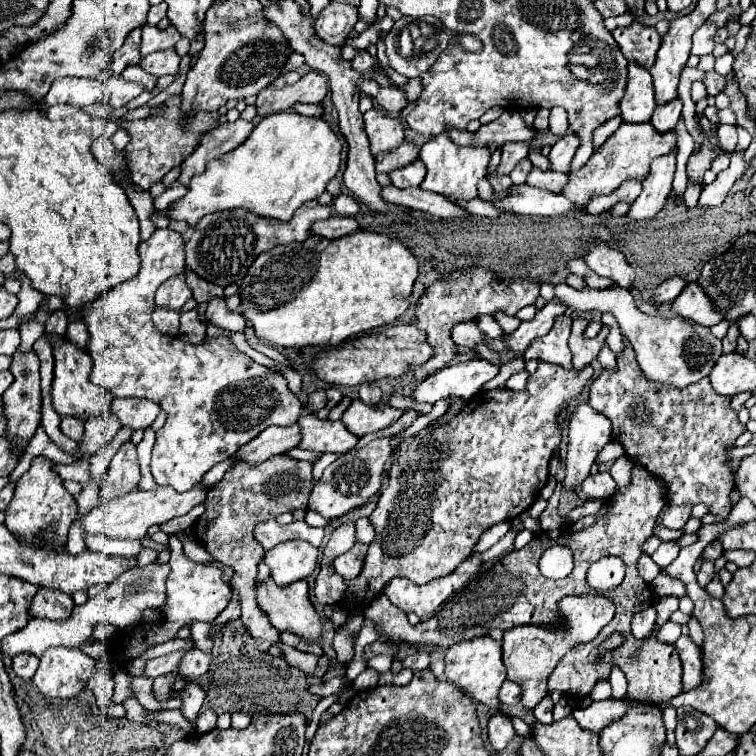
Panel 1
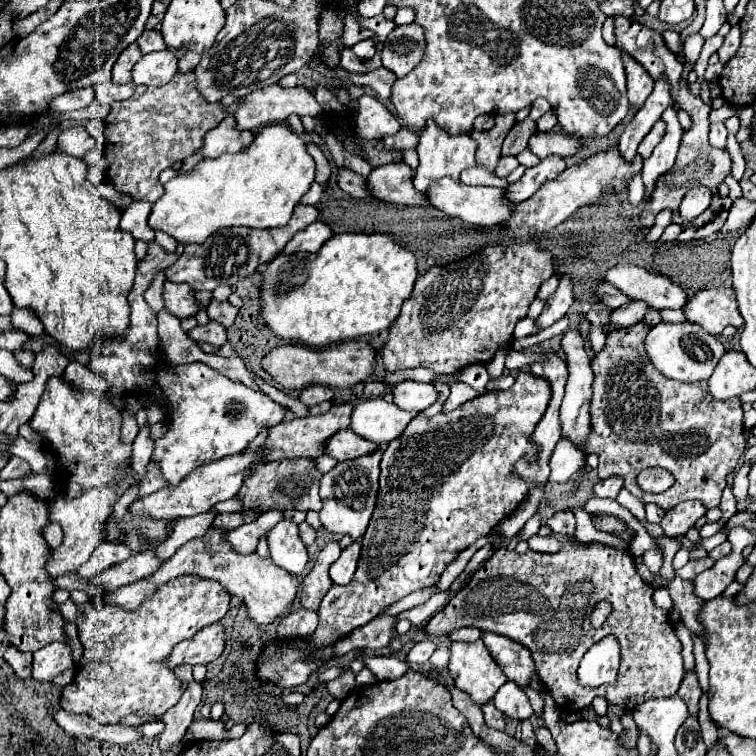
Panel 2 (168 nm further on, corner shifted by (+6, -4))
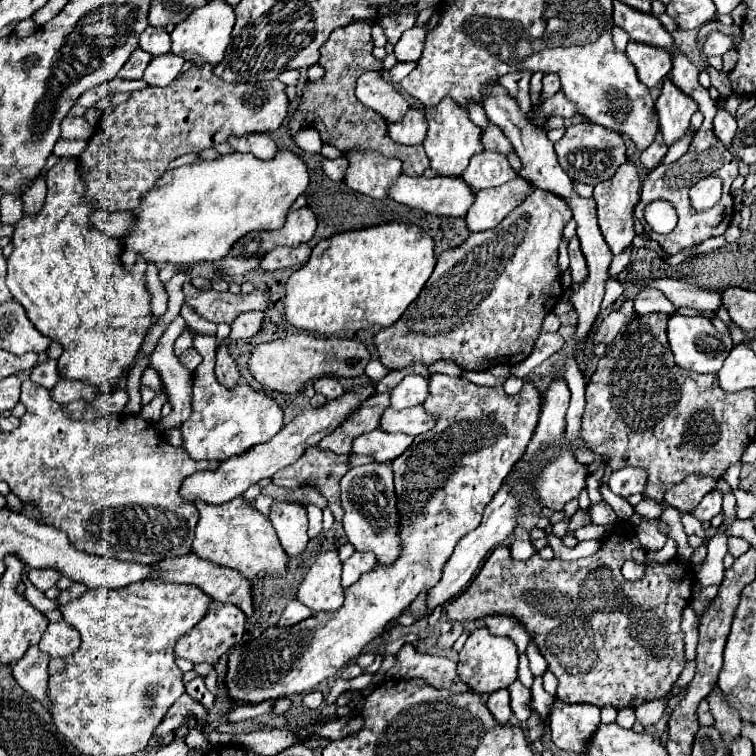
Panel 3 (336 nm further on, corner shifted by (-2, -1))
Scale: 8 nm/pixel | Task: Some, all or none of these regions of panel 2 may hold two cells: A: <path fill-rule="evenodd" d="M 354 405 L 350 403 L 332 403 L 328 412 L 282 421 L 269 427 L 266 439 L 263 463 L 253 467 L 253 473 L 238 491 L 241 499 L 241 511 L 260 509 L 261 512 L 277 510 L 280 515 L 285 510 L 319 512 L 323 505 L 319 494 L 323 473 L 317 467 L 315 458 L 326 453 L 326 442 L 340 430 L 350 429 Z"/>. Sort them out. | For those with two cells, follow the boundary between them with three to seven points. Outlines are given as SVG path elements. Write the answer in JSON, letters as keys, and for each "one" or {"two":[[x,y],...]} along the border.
{"A":{"two":[[314,459],[288,457],[269,461],[264,460]]}}

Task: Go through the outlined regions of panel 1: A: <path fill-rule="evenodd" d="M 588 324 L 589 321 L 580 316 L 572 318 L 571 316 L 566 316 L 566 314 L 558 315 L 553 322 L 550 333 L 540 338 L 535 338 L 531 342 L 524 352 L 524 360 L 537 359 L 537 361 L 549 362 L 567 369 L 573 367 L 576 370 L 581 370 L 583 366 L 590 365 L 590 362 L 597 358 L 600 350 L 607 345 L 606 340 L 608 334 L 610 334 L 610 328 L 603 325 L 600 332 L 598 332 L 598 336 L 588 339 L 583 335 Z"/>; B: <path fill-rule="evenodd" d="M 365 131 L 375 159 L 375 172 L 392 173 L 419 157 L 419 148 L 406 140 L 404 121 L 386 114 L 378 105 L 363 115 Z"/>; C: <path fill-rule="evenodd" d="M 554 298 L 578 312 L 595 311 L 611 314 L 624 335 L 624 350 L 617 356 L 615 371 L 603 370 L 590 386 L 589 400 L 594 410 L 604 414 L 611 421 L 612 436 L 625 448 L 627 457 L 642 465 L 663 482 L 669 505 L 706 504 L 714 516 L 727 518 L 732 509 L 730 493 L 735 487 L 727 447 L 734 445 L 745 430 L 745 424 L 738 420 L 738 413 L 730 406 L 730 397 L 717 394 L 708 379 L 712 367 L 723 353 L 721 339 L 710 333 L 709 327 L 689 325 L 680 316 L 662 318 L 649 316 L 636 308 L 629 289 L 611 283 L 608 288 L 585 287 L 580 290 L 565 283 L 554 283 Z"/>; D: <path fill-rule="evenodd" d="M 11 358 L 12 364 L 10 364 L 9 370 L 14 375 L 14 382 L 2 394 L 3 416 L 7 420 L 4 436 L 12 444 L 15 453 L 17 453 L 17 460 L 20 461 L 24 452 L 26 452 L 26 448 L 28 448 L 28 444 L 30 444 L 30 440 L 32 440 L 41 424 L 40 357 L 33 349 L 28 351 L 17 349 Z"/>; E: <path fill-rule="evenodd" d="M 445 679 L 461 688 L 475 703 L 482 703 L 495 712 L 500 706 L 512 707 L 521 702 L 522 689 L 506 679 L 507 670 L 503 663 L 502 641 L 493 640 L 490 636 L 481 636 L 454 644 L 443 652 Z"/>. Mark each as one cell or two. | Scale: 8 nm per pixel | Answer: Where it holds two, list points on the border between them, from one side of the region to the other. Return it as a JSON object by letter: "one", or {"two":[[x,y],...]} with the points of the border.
{"A":{"two":[[573,318],[568,339],[568,348],[572,354],[573,366]]},"B":{"two":[[405,139],[395,149],[380,153],[376,159]]},"C":{"two":[[625,341],[631,346],[641,372],[650,381],[681,388],[703,377],[707,377]]},"D":"one","E":{"two":[[507,679],[500,686],[497,693],[500,705]]}}

